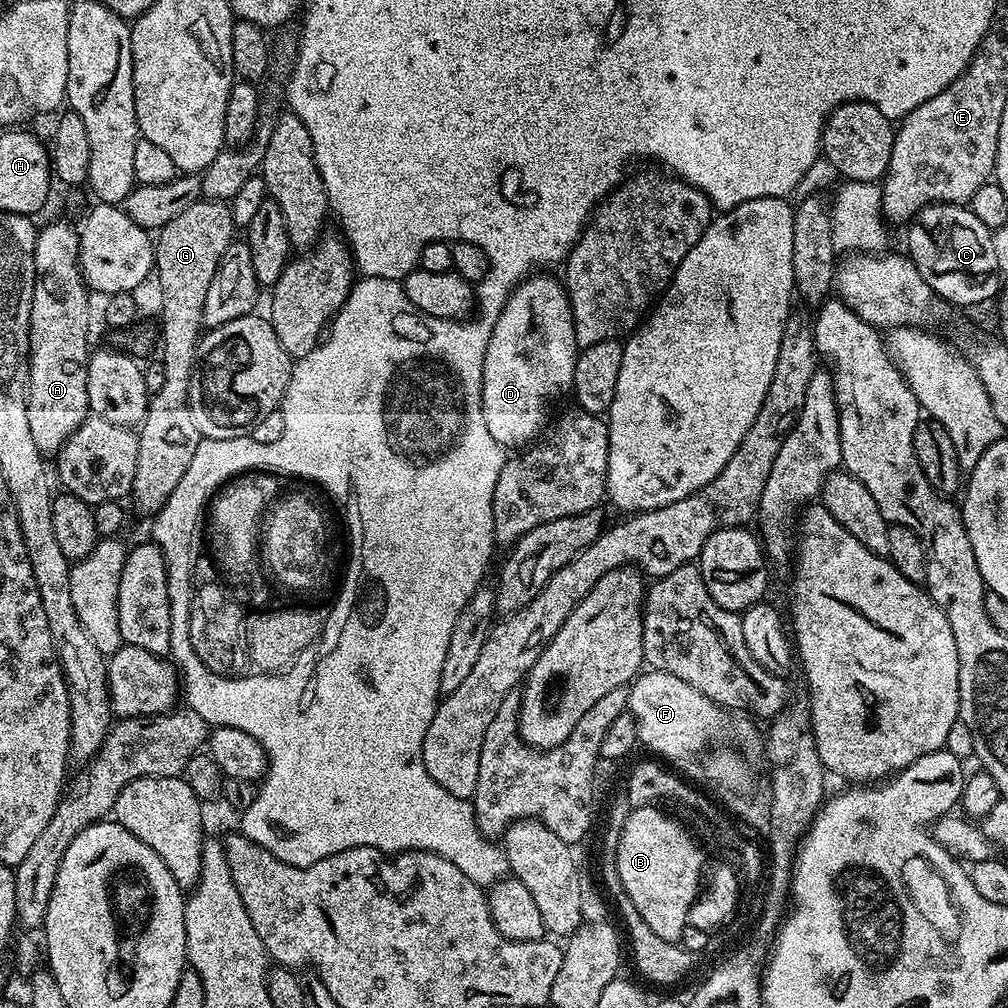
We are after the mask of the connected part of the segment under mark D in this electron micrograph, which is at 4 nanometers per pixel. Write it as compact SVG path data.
M533 274L513 290L486 346L486 360L482 366L482 414L486 418L486 430L490 438L508 450L519 449L535 441L541 435L540 427L548 416L548 403L572 387L578 355L572 307L565 285L557 277L556 281L548 275L552 274Z

